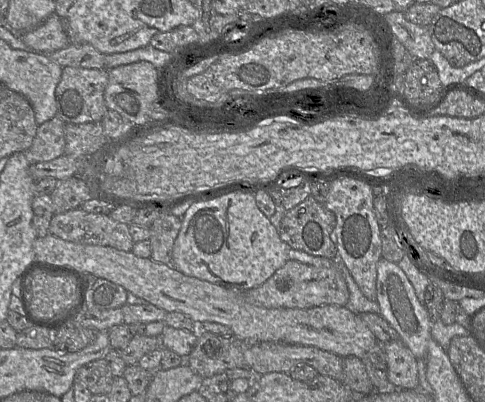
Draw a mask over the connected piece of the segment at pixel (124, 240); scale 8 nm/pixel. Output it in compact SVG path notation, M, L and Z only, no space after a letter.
M80 208L55 214L49 233L65 241L110 246L125 252L130 252L135 244L129 225L117 222L109 215L87 213Z

